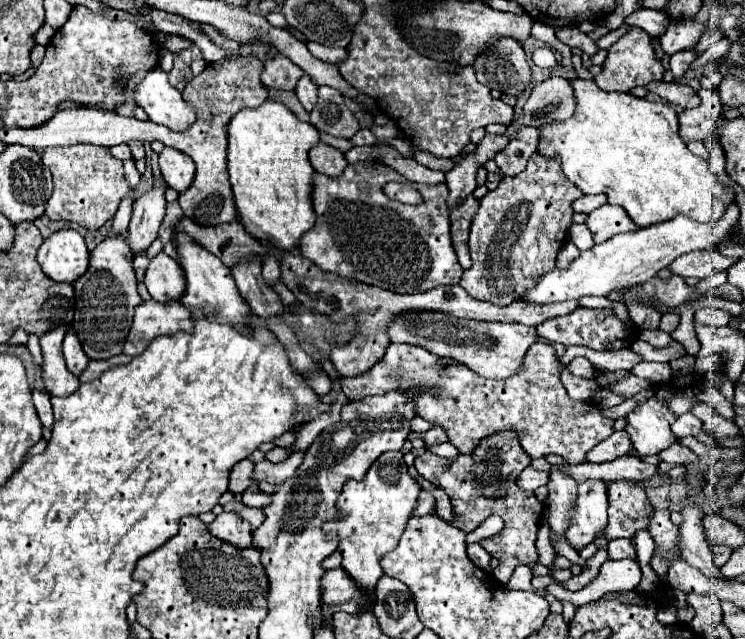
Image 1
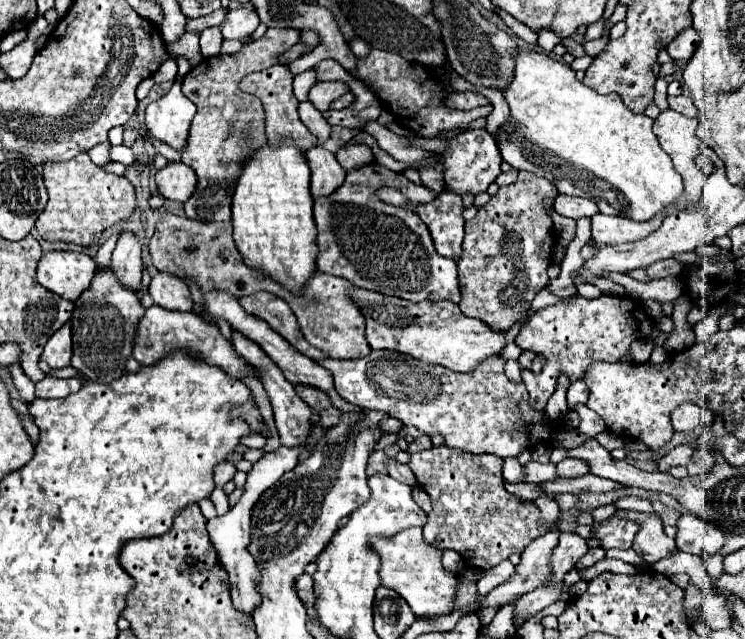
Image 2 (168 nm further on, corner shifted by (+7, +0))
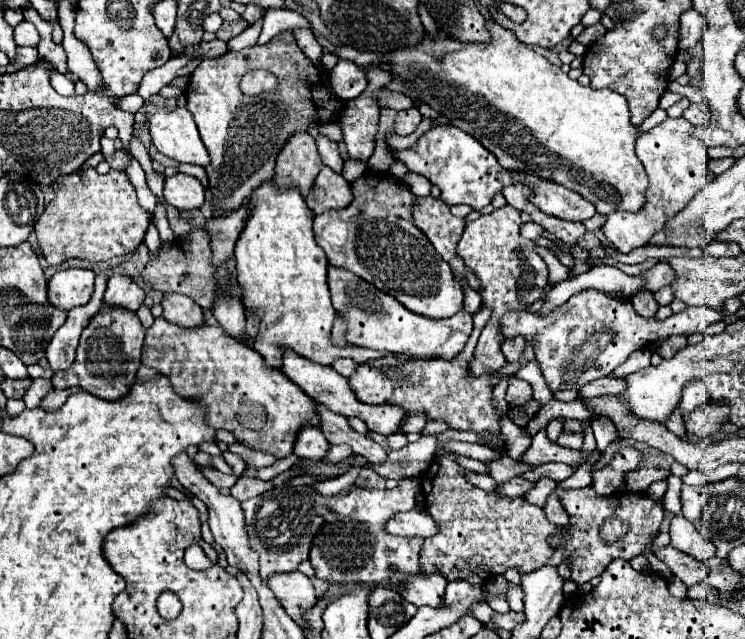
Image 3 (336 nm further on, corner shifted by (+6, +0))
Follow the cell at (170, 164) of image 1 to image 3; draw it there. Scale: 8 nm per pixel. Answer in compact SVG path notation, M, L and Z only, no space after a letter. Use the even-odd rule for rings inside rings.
M178 172L176 176L166 178L164 198L178 210L194 210L204 202L204 186L194 176Z

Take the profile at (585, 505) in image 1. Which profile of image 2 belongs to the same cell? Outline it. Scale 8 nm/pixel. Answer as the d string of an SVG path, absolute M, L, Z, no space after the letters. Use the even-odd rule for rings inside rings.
M561 532L559 544L553 550L553 558L551 558L551 568L553 568L553 576L549 580L549 584L553 582L563 582L563 574L573 570L575 564L579 562L581 556L585 556L589 550L589 544L585 538L581 538L575 532Z

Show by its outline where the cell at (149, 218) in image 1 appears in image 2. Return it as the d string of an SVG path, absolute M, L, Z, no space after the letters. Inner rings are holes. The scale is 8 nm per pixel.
M121 232L113 250L111 268L121 284L137 290L141 286L141 246L143 238L137 232Z

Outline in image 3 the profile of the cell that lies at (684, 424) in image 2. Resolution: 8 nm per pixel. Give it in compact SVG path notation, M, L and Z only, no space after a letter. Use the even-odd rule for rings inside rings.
M694 380L686 386L686 390L682 390L682 400L680 400L680 412L688 414L694 408L710 401L710 394L706 390L701 380Z

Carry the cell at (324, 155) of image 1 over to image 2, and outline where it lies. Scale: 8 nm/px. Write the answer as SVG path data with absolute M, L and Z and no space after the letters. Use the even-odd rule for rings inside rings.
M313 146L305 152L305 158L311 168L311 194L315 198L329 196L343 184L345 170L333 152L325 150L323 146Z

